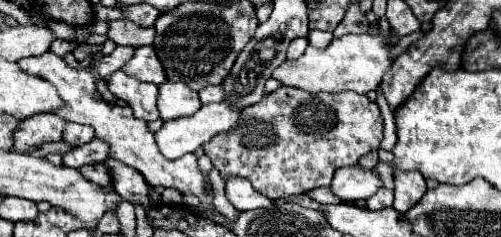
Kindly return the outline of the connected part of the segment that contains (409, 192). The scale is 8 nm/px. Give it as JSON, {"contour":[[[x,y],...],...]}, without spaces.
{"contour":[[[395,170],[395,190],[393,192],[395,192],[393,208],[399,214],[405,214],[427,192],[425,178],[421,176],[421,172],[401,172],[401,170]]]}

